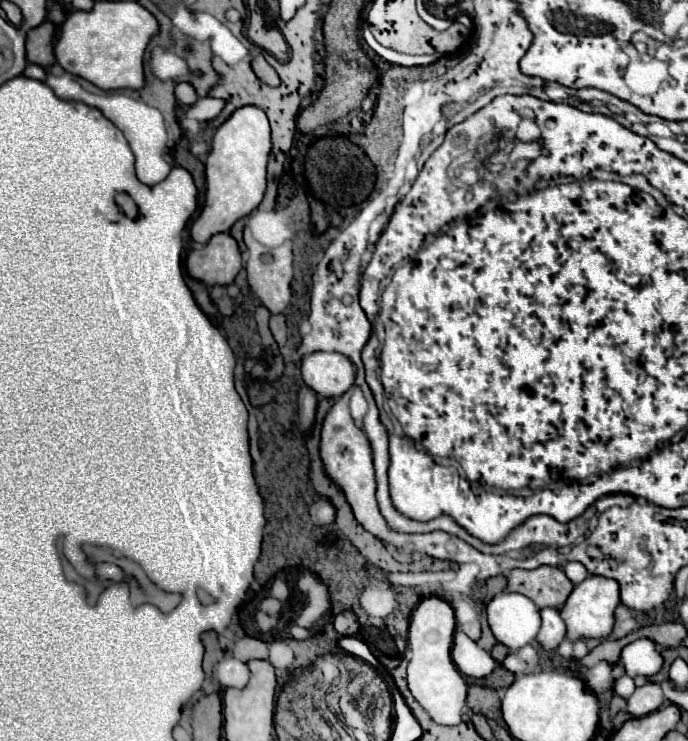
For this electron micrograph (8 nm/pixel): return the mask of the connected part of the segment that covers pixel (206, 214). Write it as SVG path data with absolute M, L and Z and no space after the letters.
M258 106L238 108L214 134L206 160L206 200L190 228L194 242L206 244L214 234L228 232L236 220L248 216L266 192L266 166L272 152L270 124Z

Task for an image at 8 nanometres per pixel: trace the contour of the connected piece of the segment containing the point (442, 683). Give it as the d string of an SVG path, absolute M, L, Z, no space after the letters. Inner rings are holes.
M438 596L424 598L410 616L408 628L408 688L416 702L430 714L436 724L458 724L466 704L468 684L450 656L454 648L454 610Z

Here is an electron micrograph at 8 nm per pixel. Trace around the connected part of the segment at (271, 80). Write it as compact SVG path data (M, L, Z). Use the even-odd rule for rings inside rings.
M262 54L254 56L254 60L252 60L252 70L256 72L256 76L258 76L264 84L268 84L268 86L278 86L278 84L280 84L280 76L278 76L276 70L264 60Z

